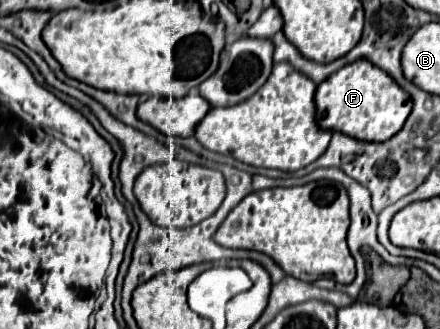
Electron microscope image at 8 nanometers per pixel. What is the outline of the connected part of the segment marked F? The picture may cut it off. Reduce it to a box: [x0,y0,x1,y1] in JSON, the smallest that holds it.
[316,58,412,142]

